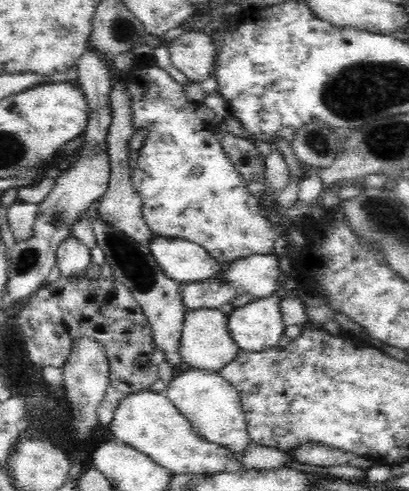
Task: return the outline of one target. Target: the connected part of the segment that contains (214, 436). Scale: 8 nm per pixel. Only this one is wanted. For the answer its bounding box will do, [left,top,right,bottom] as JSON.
[164,368,252,463]

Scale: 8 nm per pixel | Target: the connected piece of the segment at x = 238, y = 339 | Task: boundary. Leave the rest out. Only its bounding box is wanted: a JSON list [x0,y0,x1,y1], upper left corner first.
[227,292,286,352]

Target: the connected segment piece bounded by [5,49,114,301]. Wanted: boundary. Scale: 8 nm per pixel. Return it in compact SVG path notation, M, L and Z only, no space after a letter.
M94 49L86 50L85 54L76 62L79 87L82 89L90 114L88 126L84 132L84 144L78 159L69 160L62 166L62 175L56 178L55 185L44 201L38 204L34 234L28 240L18 240L11 248L9 265L7 268L8 282L5 286L8 296L13 301L24 300L25 296L32 296L44 287L50 269L56 265L56 252L60 243L72 237L71 226L90 207L96 206L98 200L107 191L110 178L110 165L107 155L106 135L112 124L112 110L110 106L111 66L114 62L102 57L102 53Z

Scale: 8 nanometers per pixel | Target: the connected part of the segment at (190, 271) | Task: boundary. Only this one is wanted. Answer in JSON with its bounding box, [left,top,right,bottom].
[148,235,222,284]

